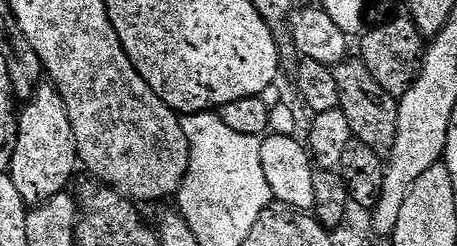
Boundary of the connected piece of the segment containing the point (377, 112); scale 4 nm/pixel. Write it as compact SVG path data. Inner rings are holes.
M347 57L333 67L333 72L335 81L339 84L339 109L347 117L347 125L351 125L353 137L363 141L363 145L371 145L371 149L376 151L392 151L399 125L398 96L387 93L387 89L383 89L383 85L371 77L371 69L367 69L360 58Z

